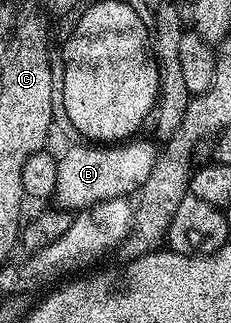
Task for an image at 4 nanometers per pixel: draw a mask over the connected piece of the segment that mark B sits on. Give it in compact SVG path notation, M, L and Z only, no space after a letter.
M132 138L111 146L84 146L72 148L58 160L58 178L54 189L54 200L59 207L69 210L89 208L98 202L122 200L139 193L140 187L150 178L158 148L151 139Z

